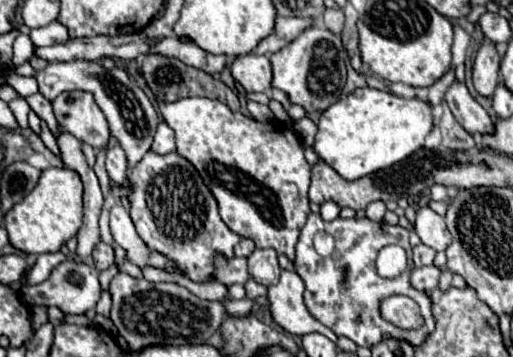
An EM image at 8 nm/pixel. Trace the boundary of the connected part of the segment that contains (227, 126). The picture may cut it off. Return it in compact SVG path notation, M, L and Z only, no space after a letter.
M189 97L175 103L159 103L159 107L165 123L175 131L177 153L195 165L207 187L213 191L219 203L219 215L227 223L227 227L241 237L253 239L261 249L271 247L277 253L293 259L301 225L305 225L305 219L311 211L307 199L311 165L303 155L303 145L295 131L279 121L259 123L253 117L245 117L239 111L235 113L227 105L207 97Z

